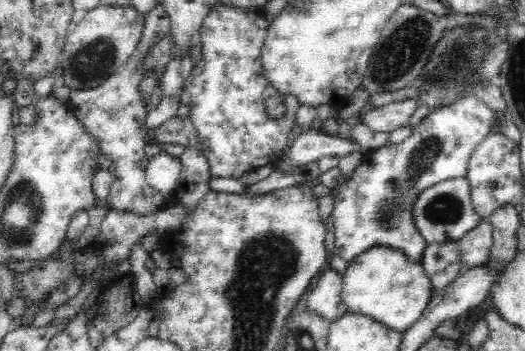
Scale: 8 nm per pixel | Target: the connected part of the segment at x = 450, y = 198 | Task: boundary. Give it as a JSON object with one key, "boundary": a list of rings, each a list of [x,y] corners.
{"boundary":[[[465,177],[443,180],[443,182],[437,182],[437,184],[425,188],[417,196],[417,200],[411,208],[411,217],[413,217],[413,223],[419,231],[419,235],[425,239],[427,245],[461,240],[465,234],[480,223],[471,207],[469,183]]]}

